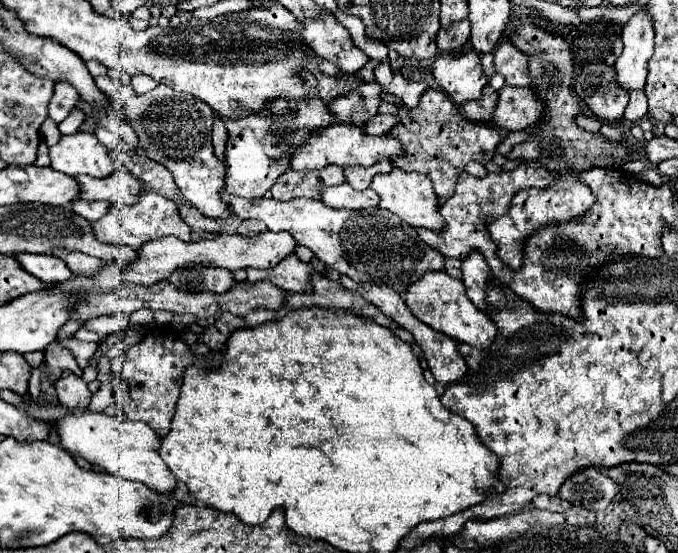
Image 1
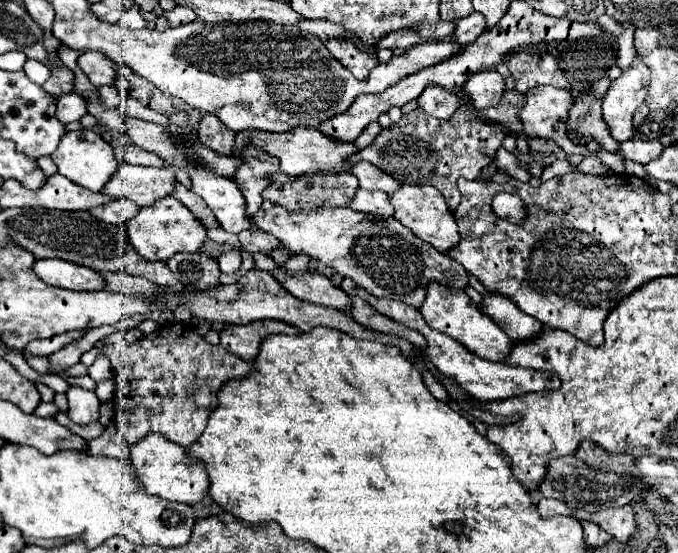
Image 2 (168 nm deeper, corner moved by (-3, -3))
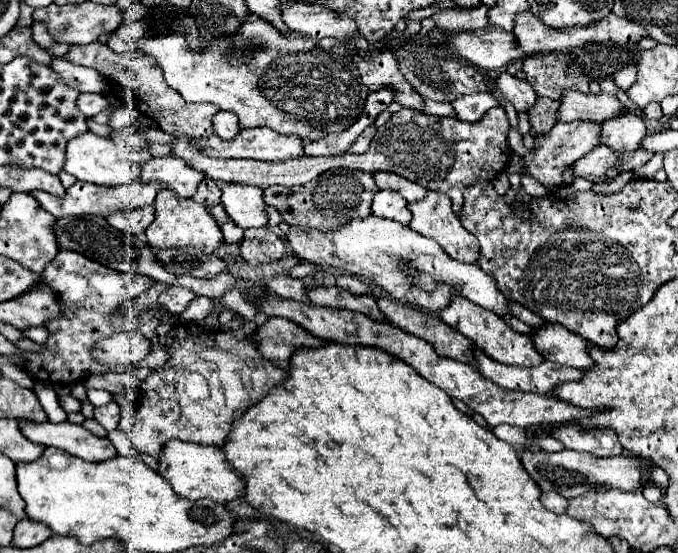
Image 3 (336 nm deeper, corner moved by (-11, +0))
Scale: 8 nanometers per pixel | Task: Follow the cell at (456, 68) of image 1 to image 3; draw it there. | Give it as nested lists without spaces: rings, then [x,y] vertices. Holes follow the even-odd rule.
[[[509,73],[499,75],[497,89],[503,97],[507,97],[515,105],[517,111],[527,111],[537,101],[537,93],[533,91],[533,87],[525,79],[519,79],[519,77],[509,75]]]

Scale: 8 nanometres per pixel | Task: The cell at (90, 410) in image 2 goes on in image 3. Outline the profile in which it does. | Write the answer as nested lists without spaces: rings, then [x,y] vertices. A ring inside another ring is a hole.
[[[115,401],[109,403],[109,405],[103,405],[103,407],[95,407],[95,419],[107,431],[113,431],[113,429],[117,429],[117,423],[121,419],[121,407]]]

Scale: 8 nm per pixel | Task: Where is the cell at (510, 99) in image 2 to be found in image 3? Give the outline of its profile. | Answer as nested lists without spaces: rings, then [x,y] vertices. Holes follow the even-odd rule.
[[[537,99],[535,107],[529,113],[529,121],[533,125],[533,129],[537,133],[547,133],[551,131],[551,127],[557,123],[557,109],[559,109],[559,103],[557,101],[551,101],[551,99]]]

